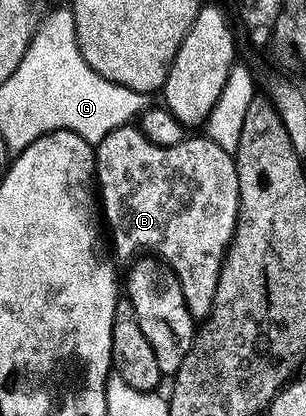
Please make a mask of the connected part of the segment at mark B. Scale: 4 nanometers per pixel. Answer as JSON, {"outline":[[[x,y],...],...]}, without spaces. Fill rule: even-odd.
{"outline":[[[128,125],[117,129],[113,133],[109,133],[109,137],[105,137],[105,141],[101,141],[95,147],[95,178],[97,180],[97,191],[101,196],[101,215],[109,228],[109,239],[113,244],[114,254],[120,260],[122,260],[121,258],[132,258],[131,260],[134,260],[136,258],[134,255],[138,251],[152,251],[155,254],[152,256],[158,257],[162,262],[166,263],[181,281],[181,289],[185,293],[187,307],[197,321],[206,320],[215,304],[217,285],[221,281],[221,273],[223,271],[223,262],[227,260],[227,251],[231,248],[231,238],[235,235],[235,226],[239,220],[239,201],[241,199],[241,181],[237,177],[237,165],[235,164],[234,154],[221,149],[221,145],[217,145],[210,137],[202,138],[193,139],[191,137],[176,147],[162,148],[161,145],[155,145],[149,137],[143,135],[138,126]]]}

